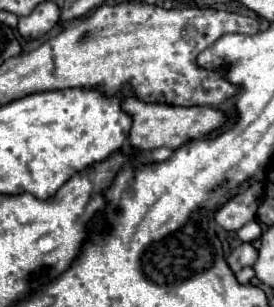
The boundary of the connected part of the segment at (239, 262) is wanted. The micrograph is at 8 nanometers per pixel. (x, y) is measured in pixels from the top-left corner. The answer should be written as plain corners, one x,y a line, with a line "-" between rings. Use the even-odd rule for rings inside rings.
240,243
228,257
228,265
232,271
240,271
246,265
254,265
258,259
258,251
250,243

